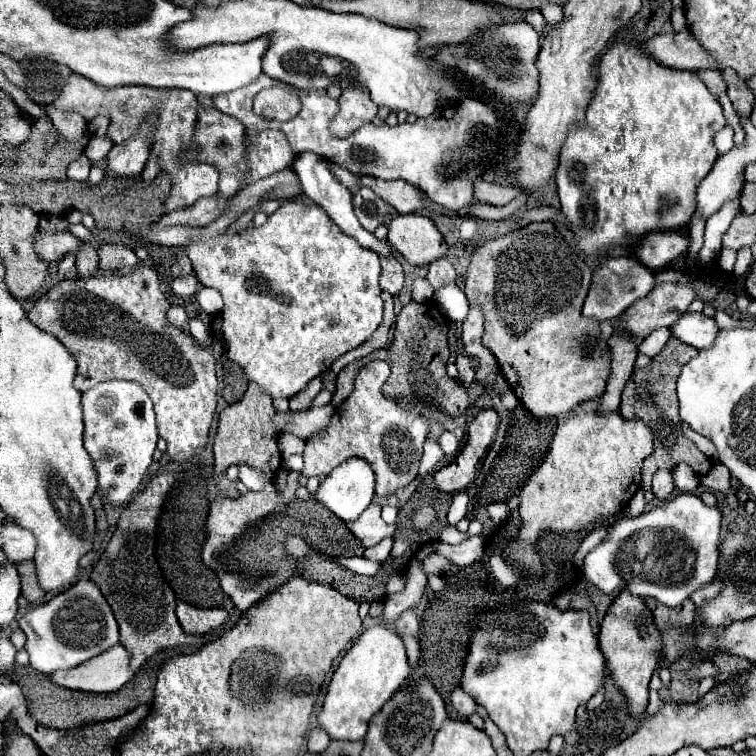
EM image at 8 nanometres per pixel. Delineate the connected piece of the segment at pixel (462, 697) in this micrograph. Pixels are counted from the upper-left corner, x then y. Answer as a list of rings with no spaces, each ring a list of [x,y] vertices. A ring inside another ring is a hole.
[[[460,686],[454,688],[454,692],[450,694],[450,700],[452,700],[452,706],[462,714],[462,716],[470,716],[474,714],[474,698],[468,696]]]

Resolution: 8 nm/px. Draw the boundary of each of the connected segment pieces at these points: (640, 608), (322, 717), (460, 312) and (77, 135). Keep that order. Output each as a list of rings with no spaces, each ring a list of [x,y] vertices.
[[[622,590],[610,604],[598,636],[610,676],[614,678],[616,686],[626,694],[630,712],[634,716],[642,714],[648,706],[648,682],[662,654],[662,636],[654,624],[652,610],[646,606],[642,596],[632,596],[628,590]]]
[[[372,626],[368,628],[356,644],[346,652],[342,658],[338,670],[332,676],[332,682],[326,692],[326,700],[322,706],[322,712],[318,714],[320,726],[330,734],[332,740],[364,740],[364,734],[368,730],[370,718],[384,706],[384,702],[408,680],[410,676],[410,666],[406,660],[406,648],[402,638],[388,626]]]
[[[448,284],[446,288],[440,288],[434,294],[434,302],[450,320],[462,322],[468,314],[469,302],[466,300],[466,294],[456,284]]]
[[[50,106],[46,112],[48,112],[48,118],[52,120],[54,128],[62,134],[62,138],[66,138],[72,144],[78,144],[84,138],[86,120],[80,114],[64,112],[64,110],[58,110],[54,106]]]

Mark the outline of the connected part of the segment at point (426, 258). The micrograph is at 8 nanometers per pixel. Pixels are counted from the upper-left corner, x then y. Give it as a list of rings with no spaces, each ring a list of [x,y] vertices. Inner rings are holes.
[[[400,214],[388,224],[388,242],[412,266],[428,266],[448,250],[436,224],[422,214]]]

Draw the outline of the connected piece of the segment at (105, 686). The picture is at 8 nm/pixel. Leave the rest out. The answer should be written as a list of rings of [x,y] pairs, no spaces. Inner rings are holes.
[[[116,644],[82,666],[54,672],[52,680],[64,688],[82,692],[116,692],[132,676],[130,652],[122,644]]]

